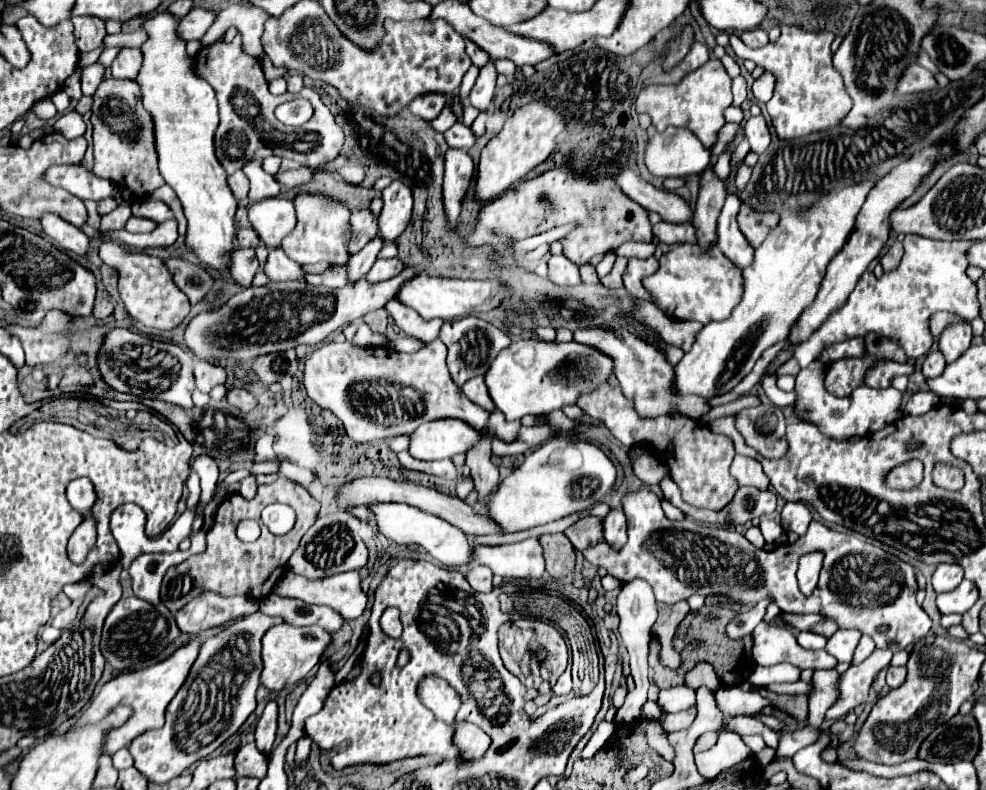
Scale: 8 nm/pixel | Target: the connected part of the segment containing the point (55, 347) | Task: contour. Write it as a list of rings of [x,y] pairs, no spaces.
[[[49,311],[41,327],[37,329],[25,329],[17,325],[9,325],[7,329],[21,339],[27,355],[27,365],[37,365],[37,363],[57,361],[67,353],[69,339],[61,337],[59,331],[63,331],[71,321],[73,319],[65,313]]]

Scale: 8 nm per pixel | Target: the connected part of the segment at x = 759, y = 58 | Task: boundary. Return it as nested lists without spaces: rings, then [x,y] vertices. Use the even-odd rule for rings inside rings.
[[[783,25],[781,37],[775,43],[767,43],[765,49],[749,49],[737,35],[731,35],[731,47],[739,59],[751,59],[777,77],[775,95],[767,103],[767,111],[781,139],[831,129],[851,111],[851,97],[831,63],[833,39],[835,35],[831,31],[805,31],[801,27]]]

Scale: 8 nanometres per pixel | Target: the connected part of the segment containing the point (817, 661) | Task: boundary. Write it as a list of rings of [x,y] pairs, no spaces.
[[[761,623],[753,633],[753,659],[757,665],[769,667],[777,663],[793,663],[799,669],[833,669],[835,657],[827,651],[803,649],[787,625]]]

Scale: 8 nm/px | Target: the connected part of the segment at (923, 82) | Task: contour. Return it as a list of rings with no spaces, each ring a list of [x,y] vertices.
[[[911,63],[905,69],[907,69],[907,73],[903,73],[903,77],[899,79],[897,93],[921,93],[921,91],[929,91],[929,89],[937,87],[933,73],[919,67],[917,63]]]

